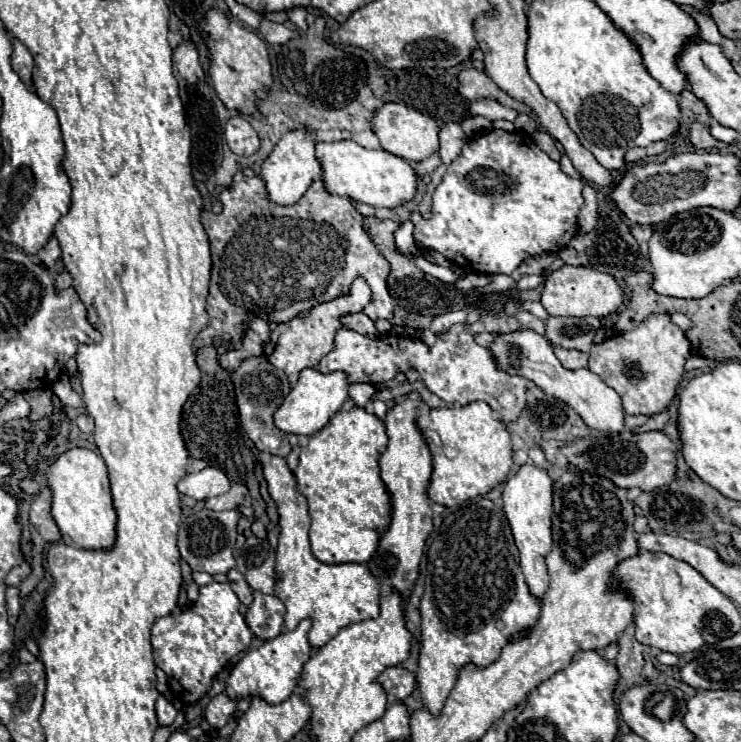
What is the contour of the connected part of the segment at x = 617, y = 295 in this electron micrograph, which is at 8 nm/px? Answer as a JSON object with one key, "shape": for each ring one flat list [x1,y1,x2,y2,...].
{"shape":[[561,266,557,268,547,280,541,294,541,304,549,312,549,316,609,316,617,312,617,308,623,304,623,288,621,284,605,272,599,272,589,266]]}

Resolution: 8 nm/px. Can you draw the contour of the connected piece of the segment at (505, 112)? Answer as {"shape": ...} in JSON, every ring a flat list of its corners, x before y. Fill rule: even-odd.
{"shape":[[479,100,479,102,473,102,471,104,471,114,473,116,485,116,489,120,499,120,499,118,515,120,517,118,517,112,513,108,501,106,497,100]]}

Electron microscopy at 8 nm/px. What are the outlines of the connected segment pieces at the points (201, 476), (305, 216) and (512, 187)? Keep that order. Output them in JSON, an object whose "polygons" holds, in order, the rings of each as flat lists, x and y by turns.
{"polygons":[[[205,468,201,472,189,472,179,484,177,490,195,500,207,500,211,496,225,494,229,490,229,480,219,468]],[[237,172,233,176,233,182,226,187,220,194,219,199,222,203,223,209,221,214,211,214,211,212,201,212,201,222,209,234,209,242,211,242,211,260,213,260,213,266,211,266,211,284,209,284,209,298,207,298,207,312,209,312,209,326,205,330,201,330,197,334,197,338,193,340,193,348,203,348,203,346,233,346,233,344,239,344,245,336,245,330,251,322,253,316,257,318,263,318,265,322,275,322,275,324,281,324,281,322,289,322,293,316,301,314,301,312,307,312,311,310,317,302,325,302,325,300,333,300,341,294,345,294,349,290,349,284,361,274,365,276,369,282,375,282,375,286,371,286,373,290,373,304,369,304,365,308,365,314,371,318,371,320,379,320,379,318,391,318,393,316,393,298,389,296,387,292,387,274,389,274,389,262,385,260,385,256,379,252,377,244,369,238,369,234,363,230,363,216,353,208,351,200,345,198,345,196,337,196,337,194,329,194,325,190,325,184,321,178,313,180,313,184,309,186,309,190,303,194,303,198,297,202,297,204,291,204,291,206,279,206,275,202,269,202,263,194,263,180,261,178,247,178,243,172]],[[491,130,491,132,483,134,483,136,479,136,479,138,471,140,471,142,467,142,465,148,461,150,461,154,449,164,449,168,447,168,447,172,445,172,441,184,439,184,439,186,435,188,435,192,433,192,433,216,431,216,429,220,425,220,419,212,413,212,413,216,411,216,411,222,415,224,415,234,413,234,413,236,415,236,419,248,425,248,425,250,427,250,427,248,439,250,439,252,445,254,447,260,459,262,461,268,467,266,469,270,481,272,481,274,511,274,527,256,537,256,537,254,541,254,541,252,559,252,559,250,577,234,577,230,579,230,579,228,577,228,577,214,579,214,579,210,581,210,581,206,583,206,583,202,585,202,581,190,583,190,583,184,581,184,579,180,567,176,567,174,559,168,559,162,551,160,531,138,529,138,529,142,527,142,527,140,525,140,521,134,517,134,517,132]]]}

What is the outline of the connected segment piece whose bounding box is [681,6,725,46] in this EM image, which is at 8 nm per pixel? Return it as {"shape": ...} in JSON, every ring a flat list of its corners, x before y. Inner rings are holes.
{"shape":[[681,6,681,8,685,8,685,12,689,12,695,20,697,20,697,24,699,24,699,28,701,28,701,38,705,40,705,42,711,42,711,44,723,44,723,40,725,40,725,36,719,32,719,28,717,28,717,24,709,18,709,16,705,16,705,14,701,14,701,12,697,12,695,8,691,8,691,6]]}

